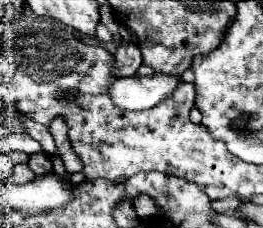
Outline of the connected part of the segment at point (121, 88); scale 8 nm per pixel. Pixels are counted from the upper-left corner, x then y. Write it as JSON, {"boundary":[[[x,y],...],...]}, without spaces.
{"boundary":[[[155,72],[153,76],[119,78],[113,86],[113,102],[119,108],[145,110],[167,100],[181,84],[179,76]]]}

